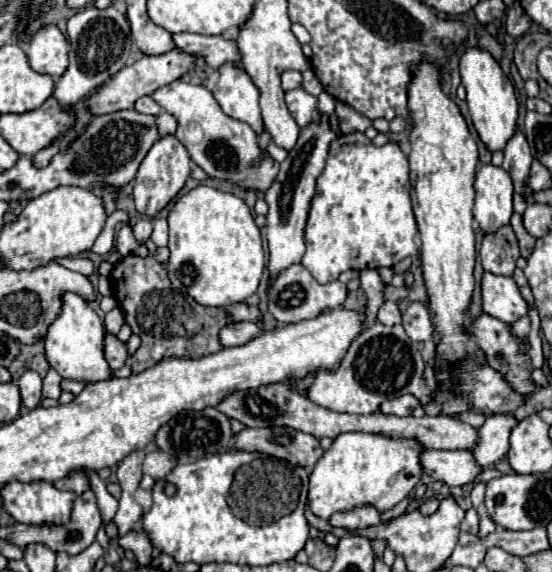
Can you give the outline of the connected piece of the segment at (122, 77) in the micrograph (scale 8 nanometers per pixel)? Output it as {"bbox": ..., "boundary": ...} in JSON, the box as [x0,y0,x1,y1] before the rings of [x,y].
{"bbox":[85,49,195,115],"boundary":[[[173,49],[171,53],[163,53],[163,55],[143,55],[133,65],[123,67],[115,77],[111,77],[109,83],[99,87],[97,93],[85,97],[85,109],[91,115],[103,115],[103,113],[115,113],[121,109],[131,109],[139,97],[151,95],[155,89],[165,87],[171,81],[179,79],[183,73],[187,73],[193,67],[193,61],[195,61],[195,55],[187,55],[185,51],[179,51],[179,49]]]}

